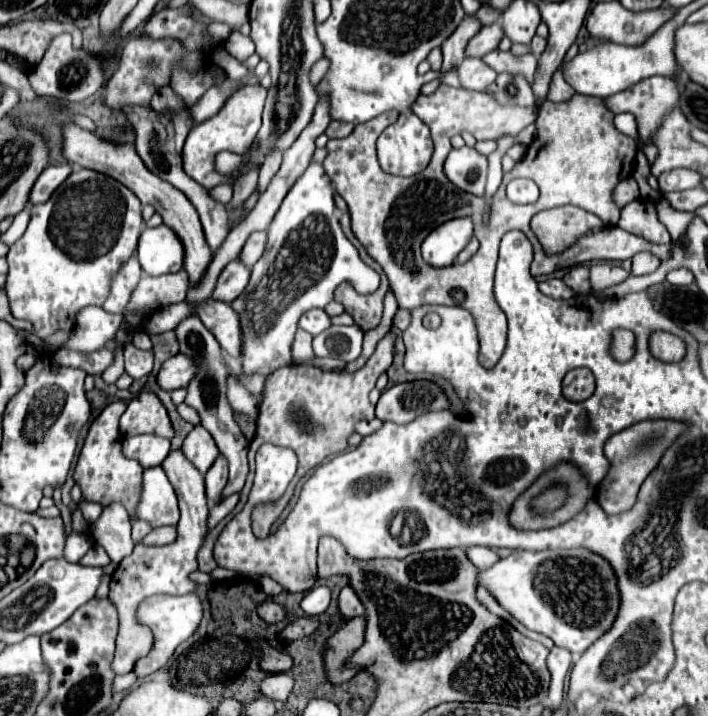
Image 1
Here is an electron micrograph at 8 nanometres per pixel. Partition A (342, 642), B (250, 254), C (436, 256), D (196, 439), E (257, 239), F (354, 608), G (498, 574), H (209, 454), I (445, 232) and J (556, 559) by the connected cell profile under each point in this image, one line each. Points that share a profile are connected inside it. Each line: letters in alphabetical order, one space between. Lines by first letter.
A
B E
C I
D H
F
G J

